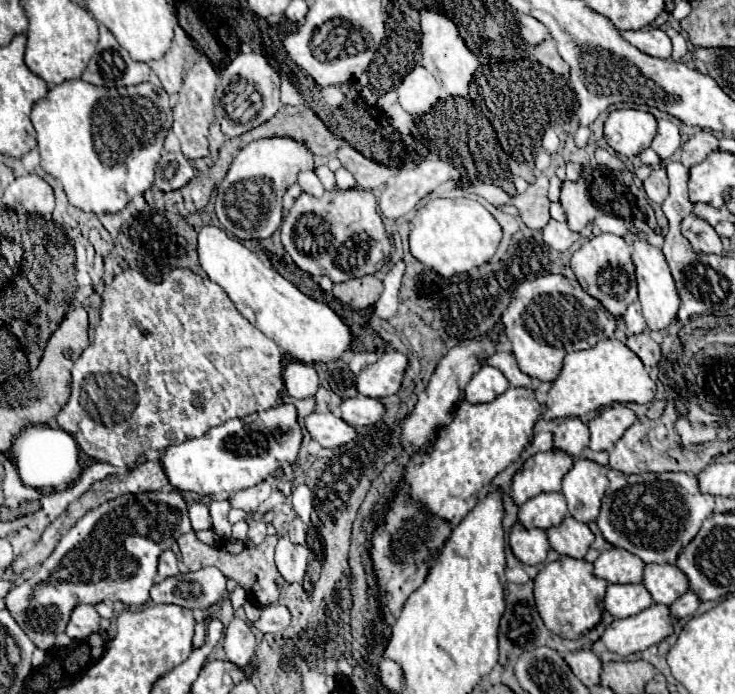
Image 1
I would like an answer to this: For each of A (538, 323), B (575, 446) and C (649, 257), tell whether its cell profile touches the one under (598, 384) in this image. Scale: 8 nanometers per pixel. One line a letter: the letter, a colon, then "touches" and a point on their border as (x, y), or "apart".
A: touches (579, 350)
B: touches (571, 417)
C: apart

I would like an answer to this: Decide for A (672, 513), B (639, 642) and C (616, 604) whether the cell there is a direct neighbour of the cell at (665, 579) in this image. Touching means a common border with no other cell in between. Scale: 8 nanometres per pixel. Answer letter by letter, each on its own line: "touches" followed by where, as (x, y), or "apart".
A: touches (660, 563)
B: touches (660, 603)
C: touches (648, 591)

